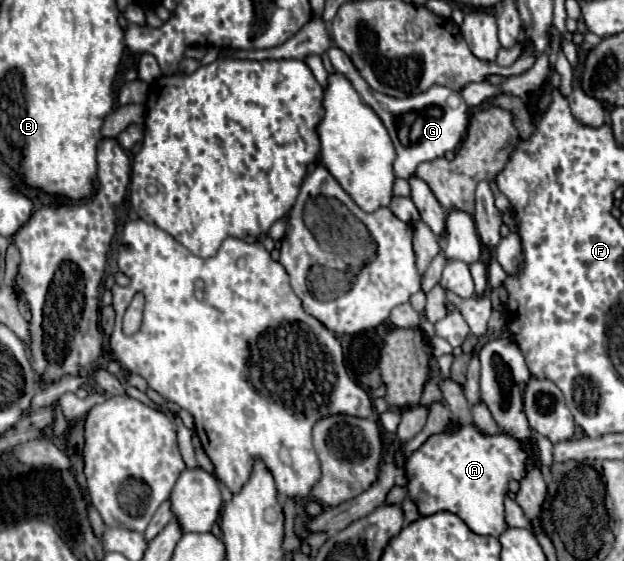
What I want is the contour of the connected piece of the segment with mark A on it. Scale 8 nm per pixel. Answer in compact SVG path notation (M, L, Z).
M464 425L458 433L442 433L442 437L426 441L426 445L406 459L406 473L410 477L408 491L414 497L420 515L448 511L458 515L474 533L500 537L508 529L504 519L508 481L522 479L526 457L520 441L514 441L504 433L494 437L482 435L476 427Z

